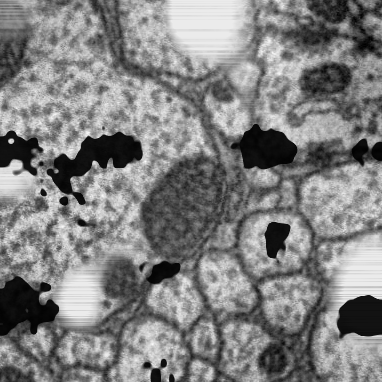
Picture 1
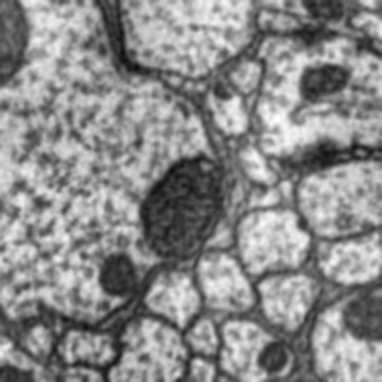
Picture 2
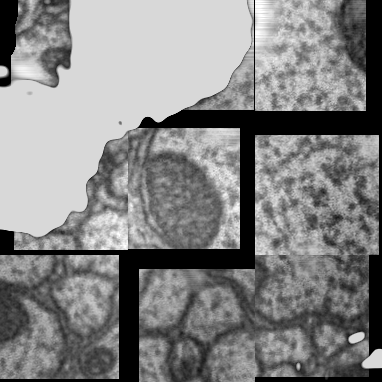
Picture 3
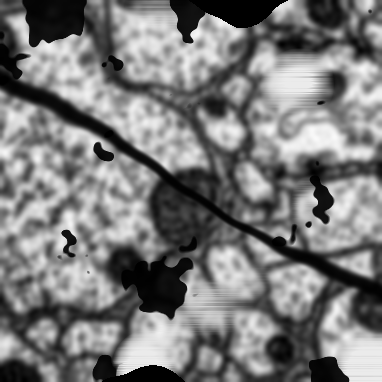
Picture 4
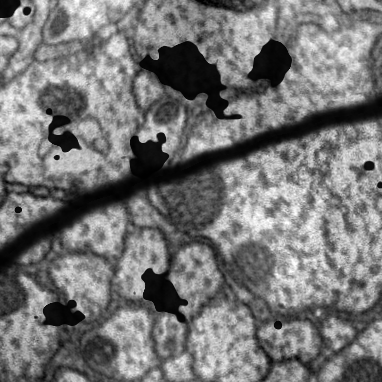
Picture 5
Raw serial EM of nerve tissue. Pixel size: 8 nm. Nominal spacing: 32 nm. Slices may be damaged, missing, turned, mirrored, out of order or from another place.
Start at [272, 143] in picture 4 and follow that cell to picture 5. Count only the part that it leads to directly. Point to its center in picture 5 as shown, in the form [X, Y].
[102, 83]

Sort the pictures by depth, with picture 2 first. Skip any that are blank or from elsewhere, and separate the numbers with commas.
2, 1, 4, 3, 5

